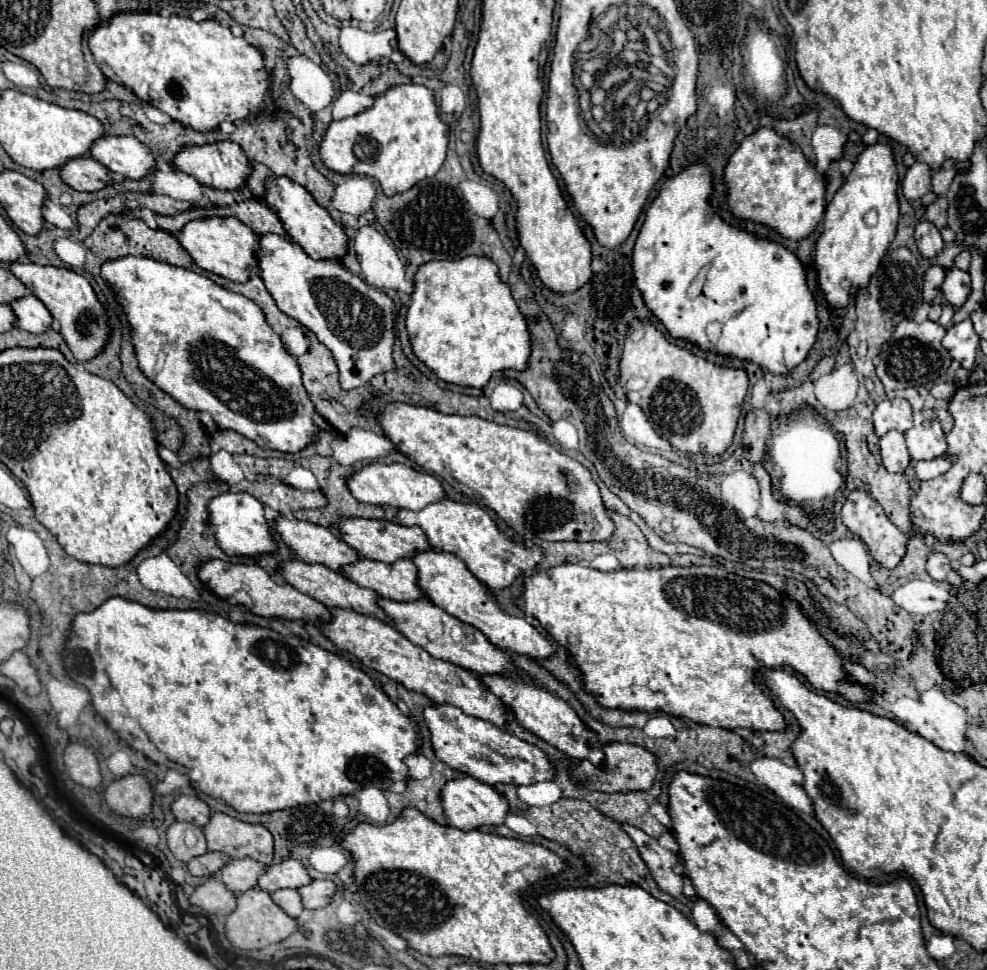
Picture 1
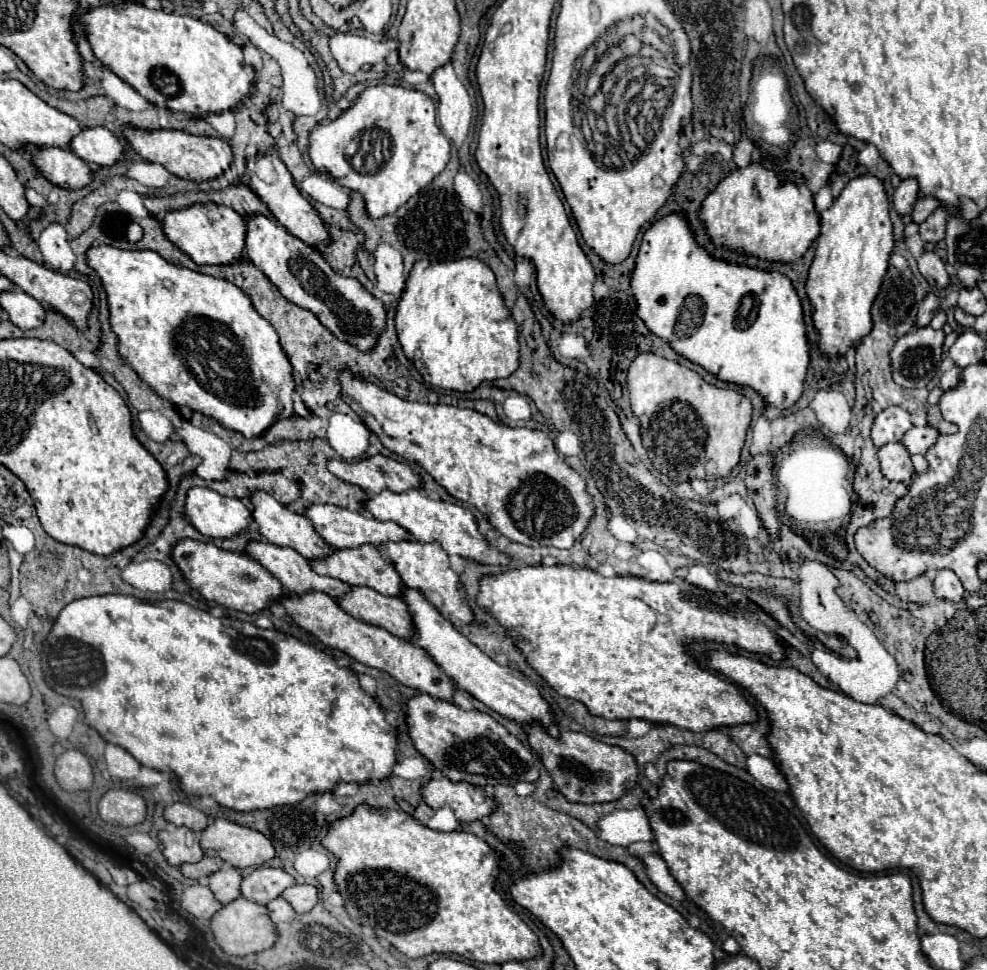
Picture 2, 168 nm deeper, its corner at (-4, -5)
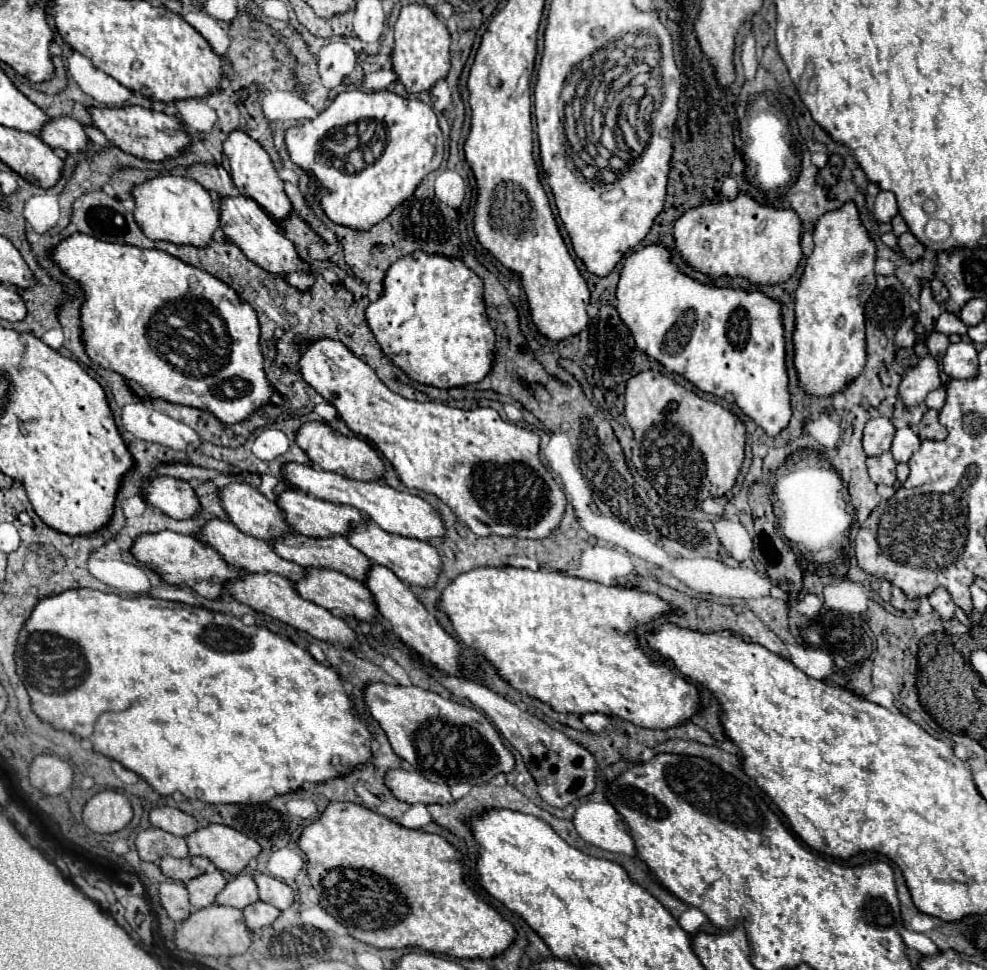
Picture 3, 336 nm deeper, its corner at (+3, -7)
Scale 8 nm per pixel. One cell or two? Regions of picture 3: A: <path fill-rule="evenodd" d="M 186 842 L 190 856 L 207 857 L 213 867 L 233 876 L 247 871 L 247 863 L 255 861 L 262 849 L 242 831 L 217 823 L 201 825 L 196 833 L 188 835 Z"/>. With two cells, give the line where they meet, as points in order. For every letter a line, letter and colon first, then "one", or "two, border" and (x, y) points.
A: one

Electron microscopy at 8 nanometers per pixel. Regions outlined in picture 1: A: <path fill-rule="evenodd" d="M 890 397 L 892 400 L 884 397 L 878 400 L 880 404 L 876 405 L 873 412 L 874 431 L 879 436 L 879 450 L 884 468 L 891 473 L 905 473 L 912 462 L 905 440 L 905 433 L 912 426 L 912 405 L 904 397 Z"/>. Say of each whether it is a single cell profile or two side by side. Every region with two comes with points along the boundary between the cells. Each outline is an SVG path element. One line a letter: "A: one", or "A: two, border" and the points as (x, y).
A: two, border (904, 433), (896, 429), (890, 429), (879, 437)

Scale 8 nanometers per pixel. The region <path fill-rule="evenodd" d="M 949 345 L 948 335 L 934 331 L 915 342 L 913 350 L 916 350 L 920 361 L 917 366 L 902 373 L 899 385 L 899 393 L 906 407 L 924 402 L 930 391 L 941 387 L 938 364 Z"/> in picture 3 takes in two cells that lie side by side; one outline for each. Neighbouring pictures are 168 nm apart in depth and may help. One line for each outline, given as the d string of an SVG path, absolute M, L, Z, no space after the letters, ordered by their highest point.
M931 331L923 340L930 357L941 361L943 355L945 355L946 349L948 349L950 345L948 335Z
M924 340L916 341L913 350L916 350L920 361L918 361L917 366L902 373L902 380L899 385L903 404L910 408L924 402L928 393L940 388L942 384L938 370L940 361L930 357Z

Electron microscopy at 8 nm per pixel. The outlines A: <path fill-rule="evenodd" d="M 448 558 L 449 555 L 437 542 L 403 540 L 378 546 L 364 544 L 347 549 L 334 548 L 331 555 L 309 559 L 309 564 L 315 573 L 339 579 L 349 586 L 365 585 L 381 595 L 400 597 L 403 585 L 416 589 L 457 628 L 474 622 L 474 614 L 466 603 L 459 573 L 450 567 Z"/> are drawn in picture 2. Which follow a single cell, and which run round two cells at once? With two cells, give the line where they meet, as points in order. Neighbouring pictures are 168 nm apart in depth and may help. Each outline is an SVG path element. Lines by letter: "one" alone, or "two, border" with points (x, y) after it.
A: two, border (377, 546), (379, 554), (393, 566), (404, 584)

